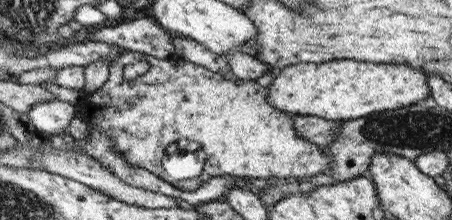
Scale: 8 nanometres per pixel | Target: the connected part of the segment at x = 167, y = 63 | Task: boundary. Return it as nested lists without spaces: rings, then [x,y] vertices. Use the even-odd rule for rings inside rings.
[[[132,51],[123,53],[110,64],[109,80],[99,90],[90,93],[89,98],[76,104],[78,105],[77,116],[83,119],[90,128],[99,126],[99,130],[106,132],[133,166],[146,168],[181,190],[197,190],[213,177],[223,175],[251,177],[258,181],[269,177],[286,180],[313,176],[328,169],[330,160],[322,153],[322,148],[295,134],[292,115],[267,104],[267,88],[259,86],[256,80],[227,80],[221,76],[221,73],[213,72],[181,56],[163,60],[147,55],[145,59],[150,64],[148,71],[132,81],[127,81],[123,76],[123,70],[136,58],[137,55]],[[181,138],[198,142],[207,154],[203,171],[193,180],[173,180],[161,164],[164,162],[167,151]]]

